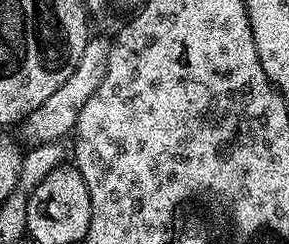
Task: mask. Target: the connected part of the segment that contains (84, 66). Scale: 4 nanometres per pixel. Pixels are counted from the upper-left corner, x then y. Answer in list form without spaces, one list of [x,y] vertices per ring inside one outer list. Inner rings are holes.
[[[90,38],[88,45],[83,49],[83,57],[79,57],[79,65],[75,65],[71,77],[67,77],[67,81],[63,81],[63,85],[59,85],[59,89],[55,89],[55,93],[51,93],[51,97],[47,97],[47,101],[39,105],[39,109],[35,109],[21,120],[19,130],[22,137],[26,139],[26,144],[55,143],[64,140],[64,135],[69,137],[74,134],[83,105],[87,105],[88,98],[91,97],[91,93],[95,93],[95,89],[103,81],[105,71],[109,67],[107,65],[109,45],[108,38]]]

